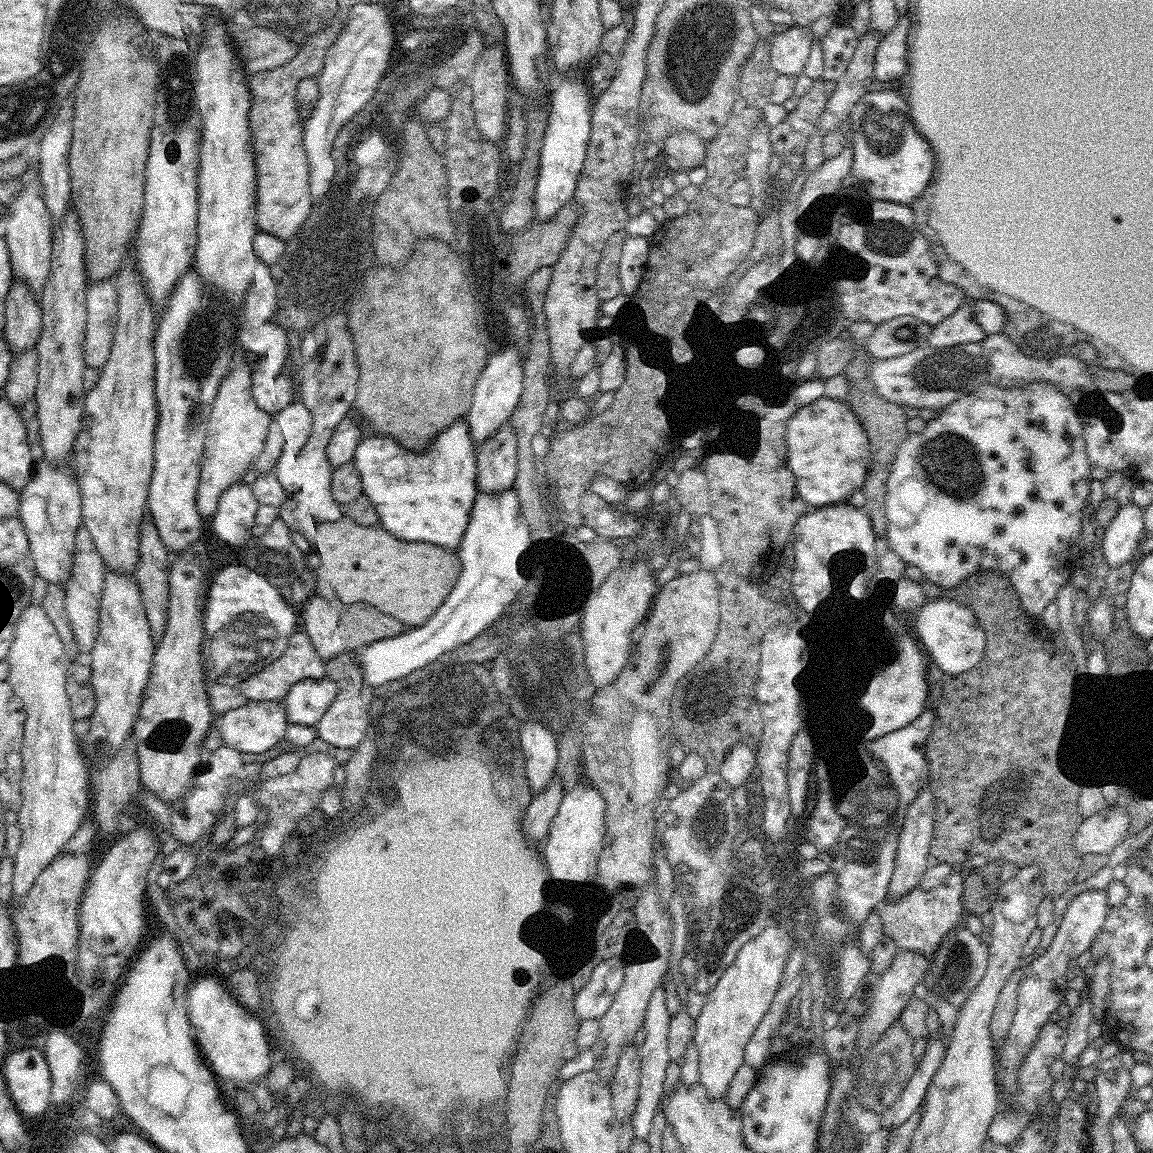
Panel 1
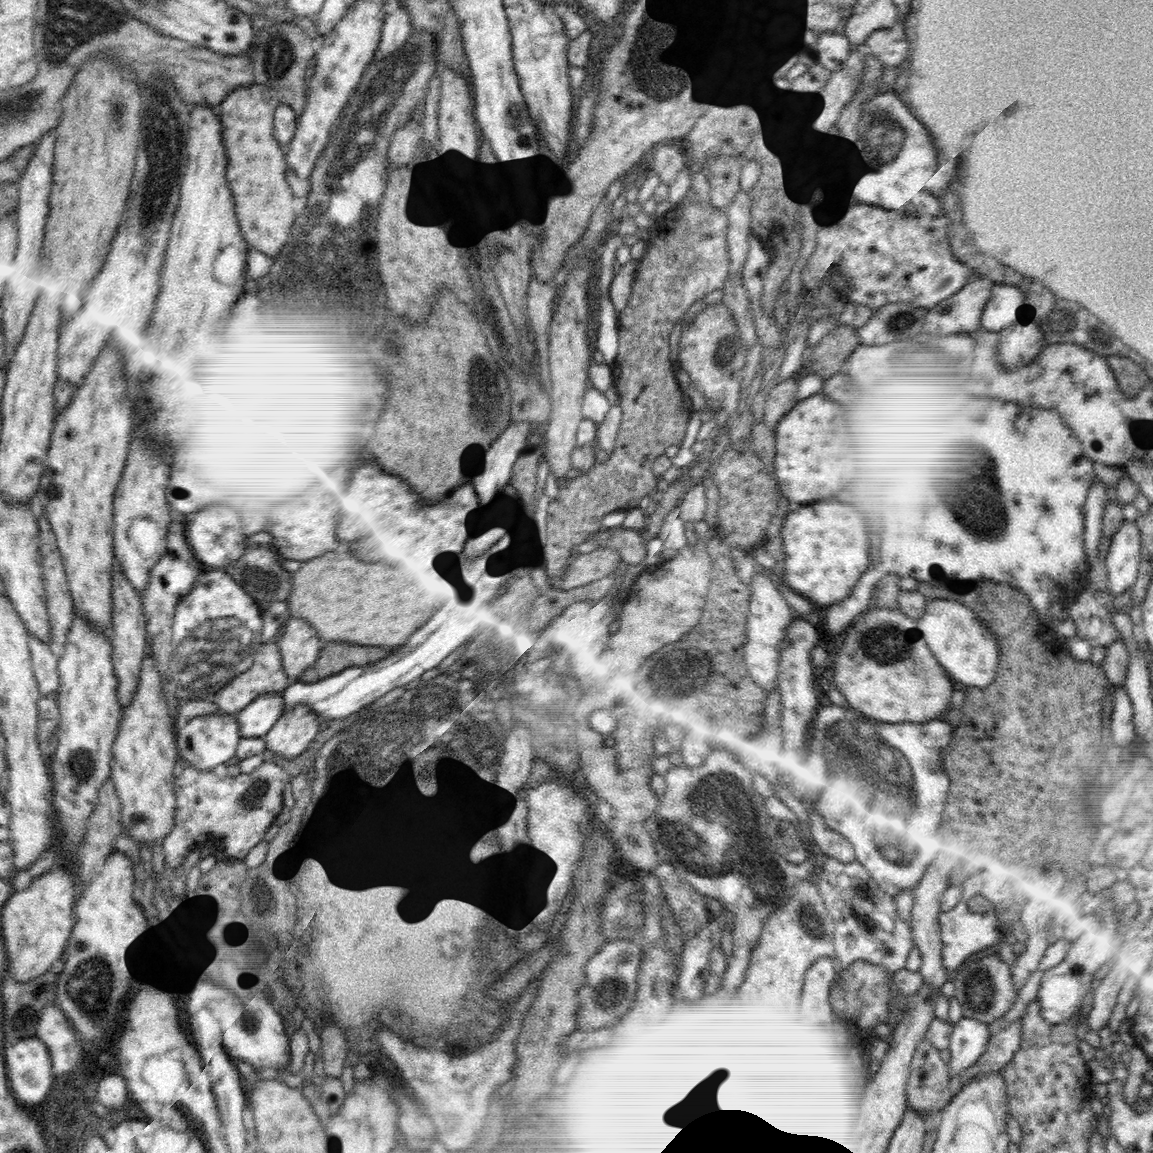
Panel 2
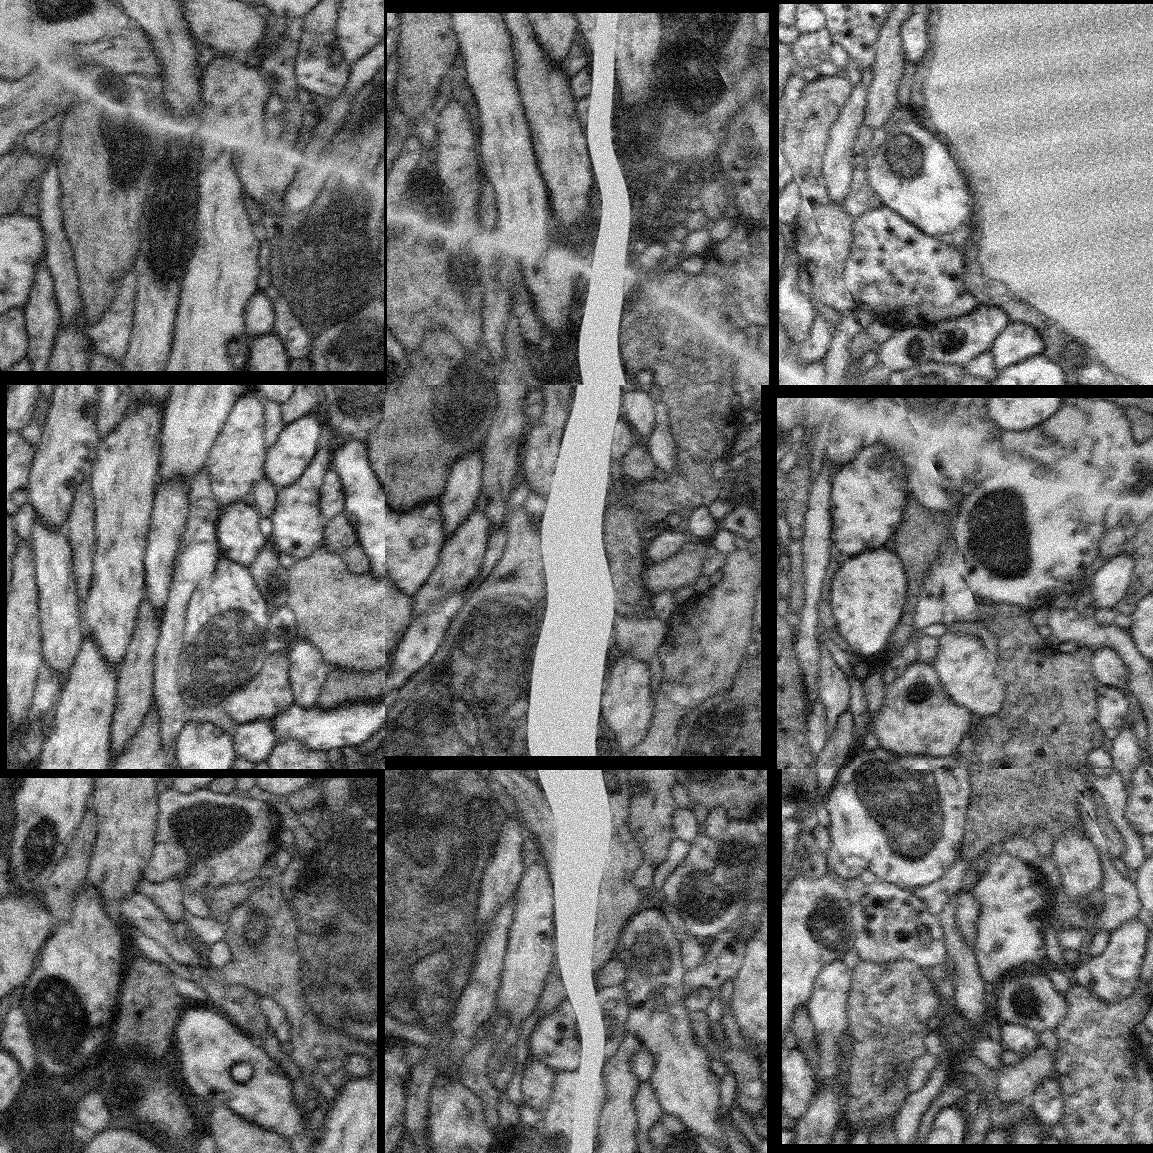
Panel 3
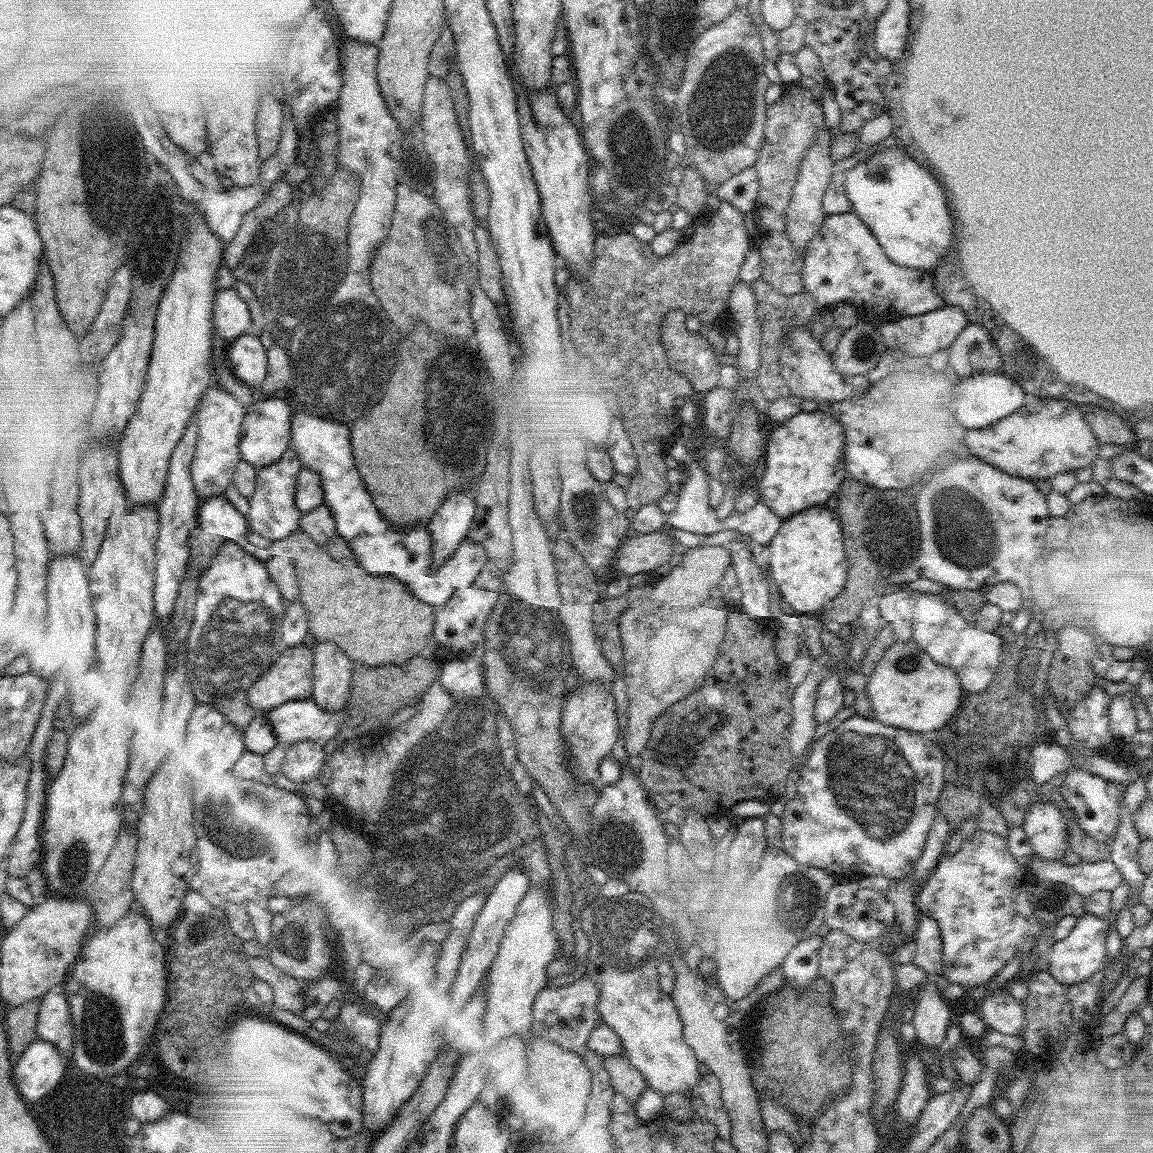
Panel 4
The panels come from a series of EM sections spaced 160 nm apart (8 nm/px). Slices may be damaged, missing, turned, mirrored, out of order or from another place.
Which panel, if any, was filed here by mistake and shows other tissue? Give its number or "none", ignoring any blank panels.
none

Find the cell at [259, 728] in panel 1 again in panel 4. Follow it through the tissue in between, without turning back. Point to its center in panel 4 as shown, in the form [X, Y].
[216, 746]

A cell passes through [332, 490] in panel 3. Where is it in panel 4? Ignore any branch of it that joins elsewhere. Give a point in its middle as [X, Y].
[309, 492]

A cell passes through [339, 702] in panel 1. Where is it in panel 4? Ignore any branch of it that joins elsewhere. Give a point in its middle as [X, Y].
[303, 764]

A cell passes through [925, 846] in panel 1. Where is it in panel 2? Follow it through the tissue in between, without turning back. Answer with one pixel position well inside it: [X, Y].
[925, 924]

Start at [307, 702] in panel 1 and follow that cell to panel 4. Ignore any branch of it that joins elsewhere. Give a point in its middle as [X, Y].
[260, 738]

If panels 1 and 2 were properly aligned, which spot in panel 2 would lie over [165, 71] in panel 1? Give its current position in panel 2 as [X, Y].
[152, 70]

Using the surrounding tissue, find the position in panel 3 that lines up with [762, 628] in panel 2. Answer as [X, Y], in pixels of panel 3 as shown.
[811, 691]

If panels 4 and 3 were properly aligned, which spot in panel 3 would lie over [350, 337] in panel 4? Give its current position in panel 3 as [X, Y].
[368, 344]

